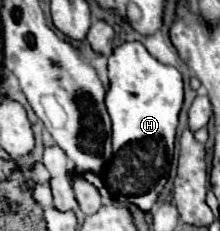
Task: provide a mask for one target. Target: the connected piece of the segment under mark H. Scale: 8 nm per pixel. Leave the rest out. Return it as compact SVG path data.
M126 41L114 49L114 53L108 59L108 75L110 89L106 93L106 107L112 117L112 159L102 171L84 173L84 177L98 191L106 191L112 199L126 201L138 207L140 211L148 213L158 201L170 171L178 113L182 109L182 75L176 67L162 65L160 61L156 61L138 41Z

